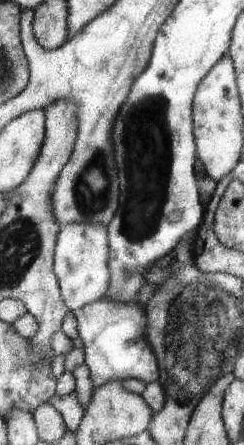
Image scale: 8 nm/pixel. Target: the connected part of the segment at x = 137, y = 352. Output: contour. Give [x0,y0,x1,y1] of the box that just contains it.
[72,297,161,392]

